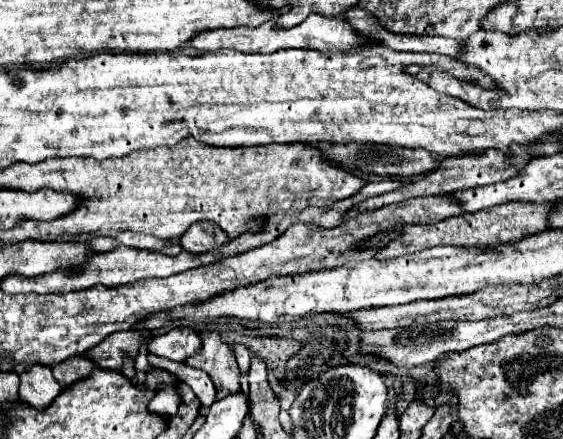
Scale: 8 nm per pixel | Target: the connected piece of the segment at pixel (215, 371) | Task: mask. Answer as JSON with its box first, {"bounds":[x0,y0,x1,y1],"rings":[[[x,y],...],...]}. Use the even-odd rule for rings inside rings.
{"bounds":[186,333,240,401],"rings":[[[202,333],[202,353],[190,357],[186,363],[210,375],[216,387],[216,401],[240,391],[240,369],[234,351],[222,343],[218,333]]]}

